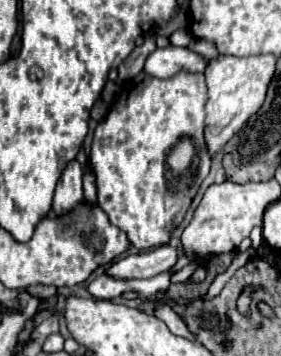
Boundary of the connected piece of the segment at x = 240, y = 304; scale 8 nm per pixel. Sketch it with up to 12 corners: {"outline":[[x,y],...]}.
{"outline":[[260,285],[244,287],[236,307],[244,317],[250,315],[250,293],[262,289]]}

